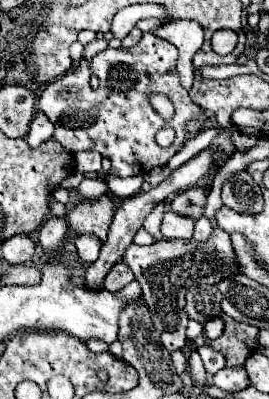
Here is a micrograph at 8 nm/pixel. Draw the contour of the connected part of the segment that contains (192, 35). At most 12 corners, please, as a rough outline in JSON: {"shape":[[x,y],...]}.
{"shape":[[191,20],[165,22],[153,34],[177,46],[177,72],[189,90],[191,58],[203,28]]}

